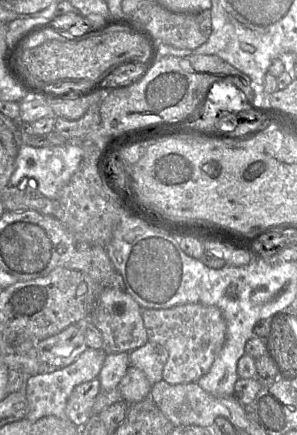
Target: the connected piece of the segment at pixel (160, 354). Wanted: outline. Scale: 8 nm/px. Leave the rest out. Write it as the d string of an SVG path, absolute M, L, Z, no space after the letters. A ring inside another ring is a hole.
M148 340L143 346L129 352L129 366L141 370L153 386L163 380L168 356L168 350L163 345Z

